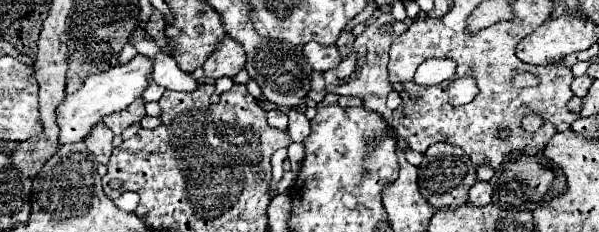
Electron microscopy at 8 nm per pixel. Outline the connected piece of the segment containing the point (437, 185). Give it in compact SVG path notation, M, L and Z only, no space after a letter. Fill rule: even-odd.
M446 142L432 144L426 154L424 162L418 168L418 188L420 194L430 202L434 208L446 208L446 210L456 210L468 200L468 190L476 182L476 170L468 158L468 154L462 148L456 148Z

